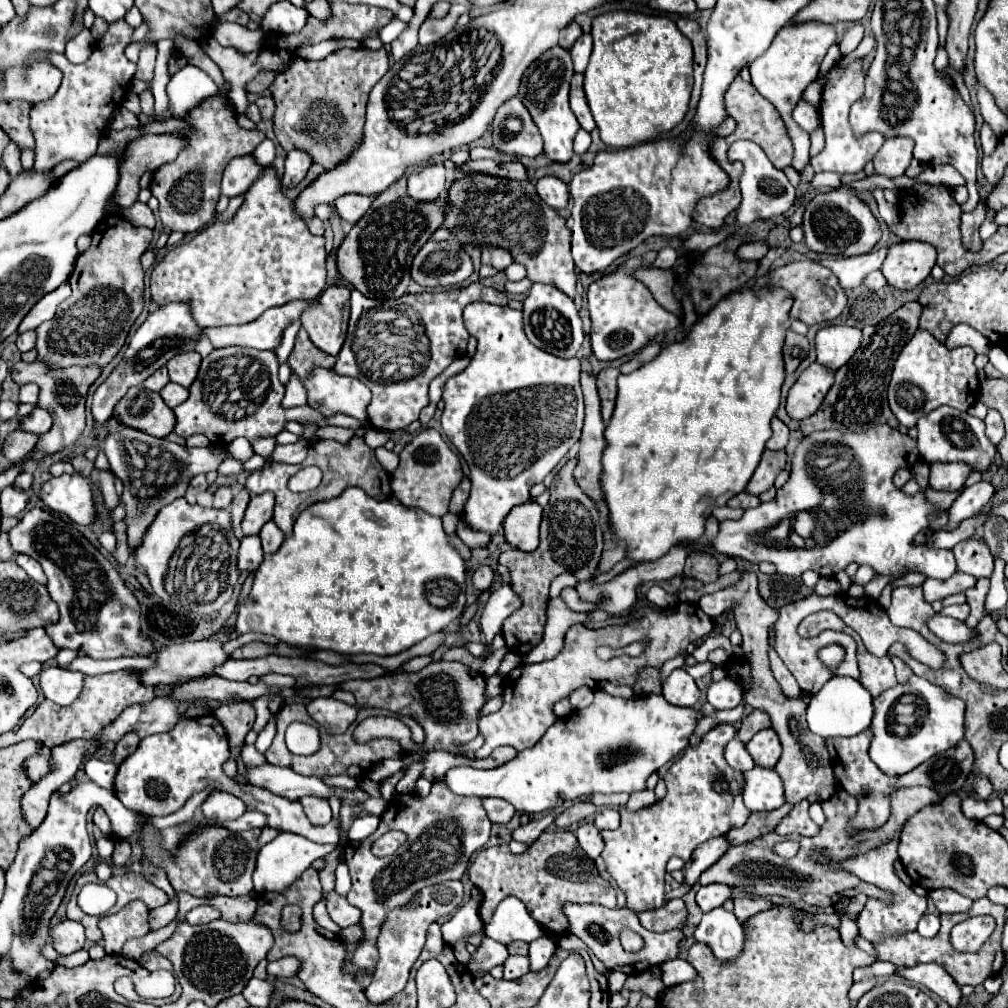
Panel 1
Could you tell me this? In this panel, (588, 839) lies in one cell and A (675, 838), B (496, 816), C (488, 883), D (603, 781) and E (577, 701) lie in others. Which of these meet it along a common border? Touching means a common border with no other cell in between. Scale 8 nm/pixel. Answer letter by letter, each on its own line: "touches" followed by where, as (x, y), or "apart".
A: touches (603, 842)
B: apart
C: touches (582, 849)
D: apart
E: apart

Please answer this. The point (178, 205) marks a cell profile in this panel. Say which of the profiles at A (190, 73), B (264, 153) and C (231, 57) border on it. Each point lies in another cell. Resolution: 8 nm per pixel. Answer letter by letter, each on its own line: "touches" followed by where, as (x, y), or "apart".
A: touches (199, 103)
B: touches (257, 145)
C: touches (232, 104)

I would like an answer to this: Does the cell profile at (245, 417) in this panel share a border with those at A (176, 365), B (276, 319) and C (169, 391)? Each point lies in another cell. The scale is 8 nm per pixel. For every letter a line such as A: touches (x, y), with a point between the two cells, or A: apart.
A: touches (197, 373)
B: touches (244, 346)
C: touches (184, 400)

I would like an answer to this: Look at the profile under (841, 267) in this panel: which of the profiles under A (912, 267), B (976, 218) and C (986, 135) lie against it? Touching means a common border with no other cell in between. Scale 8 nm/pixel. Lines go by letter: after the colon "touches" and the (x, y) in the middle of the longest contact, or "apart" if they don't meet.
A: touches (884, 258)
B: apart
C: apart

